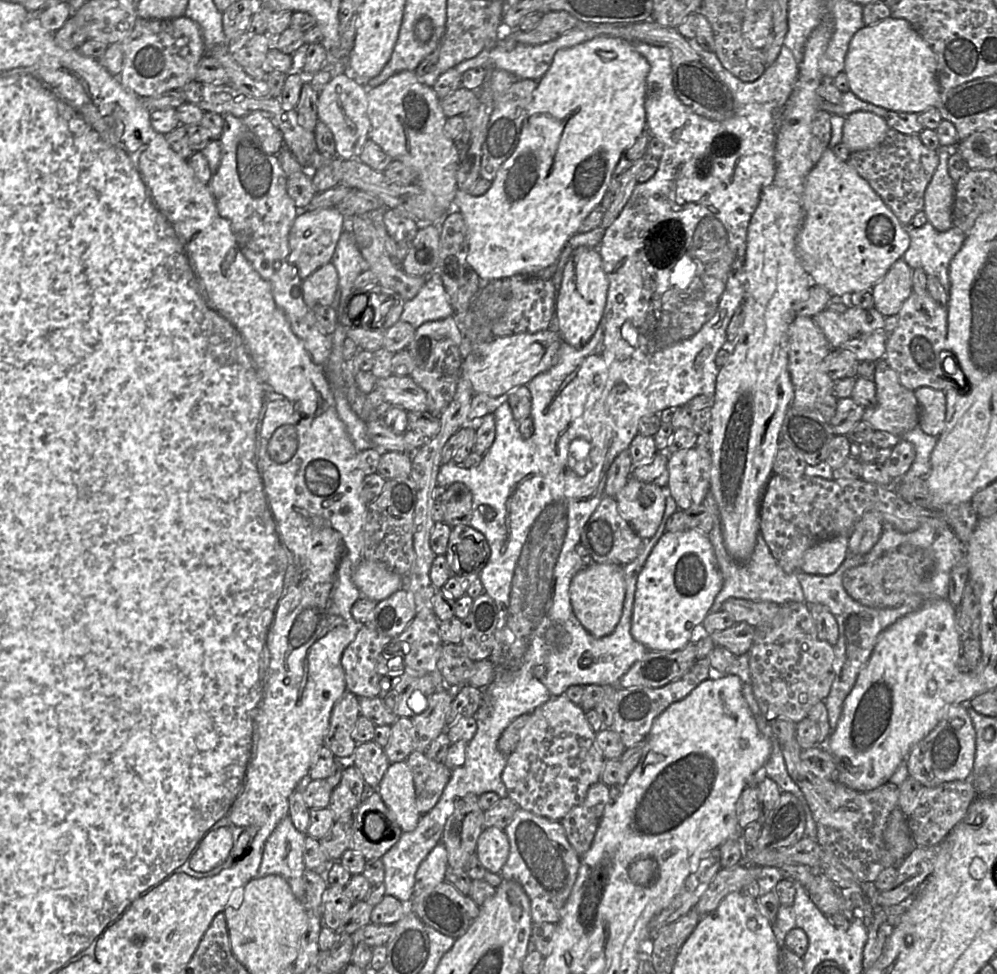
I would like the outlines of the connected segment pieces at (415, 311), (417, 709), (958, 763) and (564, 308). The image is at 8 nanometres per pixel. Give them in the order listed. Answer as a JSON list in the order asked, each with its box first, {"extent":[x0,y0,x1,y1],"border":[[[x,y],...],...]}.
[{"extent":[400,273,454,329],"border":[[[432,273],[417,295],[405,301],[400,321],[411,324],[415,329],[428,321],[442,320],[454,315],[440,273]]]},{"extent":[379,670,449,717],"border":[[[439,670],[426,675],[417,676],[412,673],[403,672],[401,674],[383,675],[379,680],[379,693],[384,703],[398,717],[410,717],[425,710],[428,698],[436,691],[449,688]]]},{"extent":[905,703,976,787],"border":[[[965,703],[949,706],[936,727],[908,754],[905,763],[909,776],[923,787],[936,787],[945,782],[971,779],[976,752],[976,734],[968,714],[968,706]]]},{"extent":[556,248,609,348],"border":[[[598,248],[574,249],[564,267],[561,286],[556,295],[556,330],[567,344],[581,348],[594,335],[603,316],[609,280]]]}]

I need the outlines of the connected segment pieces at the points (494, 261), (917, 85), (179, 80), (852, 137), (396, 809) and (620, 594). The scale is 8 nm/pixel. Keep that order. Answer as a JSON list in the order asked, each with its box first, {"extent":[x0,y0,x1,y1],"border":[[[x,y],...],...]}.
[{"extent":[454,35,649,282],"border":[[[605,35],[597,36],[571,48],[560,49],[555,53],[550,68],[538,81],[533,101],[522,126],[519,143],[513,154],[498,170],[489,190],[482,196],[473,196],[459,189],[455,194],[454,209],[463,215],[467,226],[469,241],[467,261],[482,282],[517,274],[532,274],[557,263],[568,240],[578,232],[583,220],[601,203],[622,154],[647,130],[645,98],[646,78],[649,71],[649,62],[633,48],[631,43]]]},{"extent":[843,17,941,114],"border":[[[888,17],[882,21],[869,25],[863,26],[859,29],[852,37],[848,51],[845,57],[845,64],[843,70],[848,78],[849,89],[853,92],[859,99],[866,101],[868,103],[874,104],[876,106],[885,108],[889,111],[904,112],[904,113],[916,113],[920,114],[927,109],[932,107],[938,108],[938,102],[940,99],[941,88],[937,80],[937,59],[934,52],[931,50],[930,46],[924,41],[924,39],[919,35],[919,33],[912,27],[912,25],[905,19]]]},{"extent":[118,16,206,98],"border":[[[186,16],[172,19],[138,18],[131,34],[122,41],[122,46],[123,68],[118,79],[140,98],[180,90],[196,80],[197,65],[206,54],[201,27]]]},{"extent":[842,111,890,152],"border":[[[857,111],[845,117],[842,143],[850,152],[868,150],[879,145],[890,130],[885,119],[866,111]]]},{"extent":[377,761,422,830],"border":[[[407,761],[390,763],[377,791],[401,830],[415,830],[422,815],[417,809],[413,774]]]},{"extent":[570,563,626,638],"border":[[[591,563],[577,573],[570,584],[570,602],[583,628],[595,638],[610,635],[620,621],[626,585],[623,566]]]}]

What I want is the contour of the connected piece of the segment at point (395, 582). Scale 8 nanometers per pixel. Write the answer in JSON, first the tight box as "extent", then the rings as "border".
{"extent":[352,560,405,602],"border":[[[362,560],[355,568],[352,580],[361,596],[379,602],[405,587],[405,578],[387,565]]]}

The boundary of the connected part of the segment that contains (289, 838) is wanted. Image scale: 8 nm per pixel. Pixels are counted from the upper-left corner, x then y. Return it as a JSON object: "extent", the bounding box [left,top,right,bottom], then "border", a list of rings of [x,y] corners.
{"extent":[254,815,306,900],"border":[[[288,815],[284,817],[265,842],[262,860],[254,878],[279,875],[287,881],[295,897],[302,900],[305,897],[306,836],[295,828]]]}

